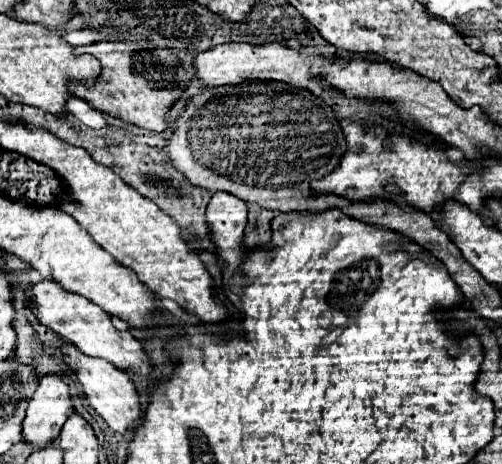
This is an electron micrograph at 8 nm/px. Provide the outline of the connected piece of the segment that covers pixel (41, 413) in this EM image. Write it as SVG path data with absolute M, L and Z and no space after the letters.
M46 374L28 402L24 418L24 440L34 448L46 446L60 434L66 418L72 412L70 388L58 374Z

